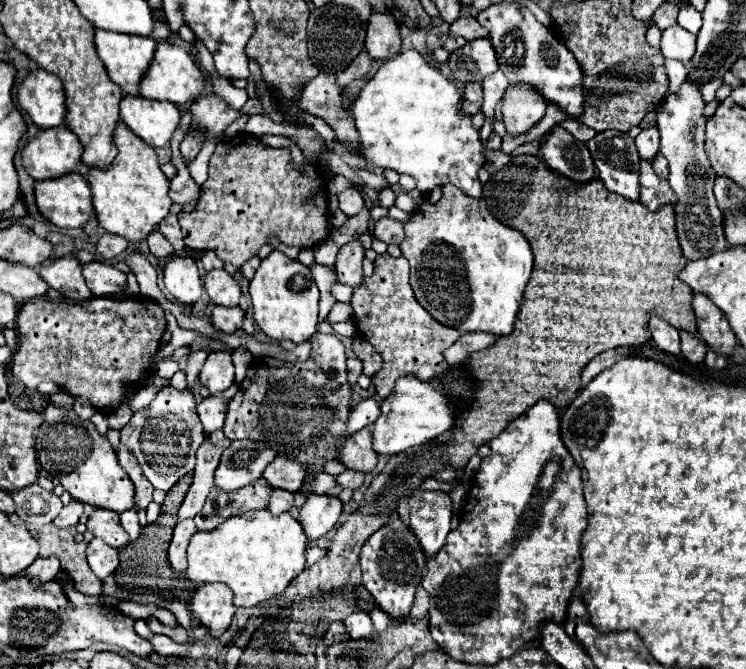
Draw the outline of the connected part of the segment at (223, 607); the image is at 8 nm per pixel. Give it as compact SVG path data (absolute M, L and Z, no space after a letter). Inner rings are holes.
M205 583L195 589L191 599L191 615L205 627L211 629L213 637L219 637L233 619L235 605L233 593L227 585L221 583Z

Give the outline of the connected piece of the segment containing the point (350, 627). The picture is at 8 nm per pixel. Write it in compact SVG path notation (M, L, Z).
M353 611L345 619L345 627L347 627L347 633L351 639L373 639L377 635L367 611Z

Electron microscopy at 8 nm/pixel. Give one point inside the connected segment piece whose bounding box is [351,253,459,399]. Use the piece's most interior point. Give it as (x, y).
(411, 341)

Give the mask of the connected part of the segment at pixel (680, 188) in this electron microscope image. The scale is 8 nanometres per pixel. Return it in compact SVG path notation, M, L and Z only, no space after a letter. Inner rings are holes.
M685 79L683 87L679 89L679 95L669 97L669 101L659 105L657 111L657 129L661 133L659 153L669 161L667 181L677 195L675 205L677 235L681 241L683 255L691 261L699 257L709 257L711 253L727 249L729 245L723 233L723 215L713 195L713 183L717 173L711 169L711 161L705 153L705 125L707 125L707 117L703 115L705 107L707 103L701 95L699 83Z

